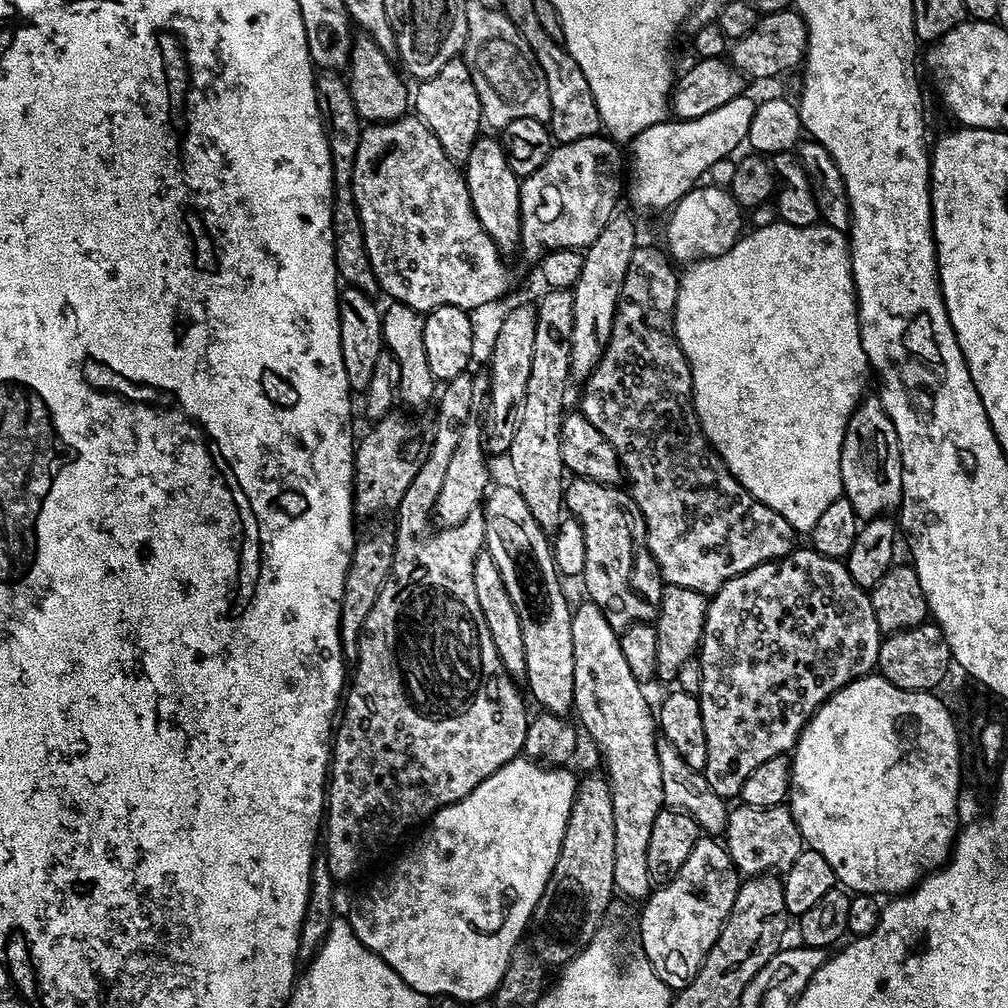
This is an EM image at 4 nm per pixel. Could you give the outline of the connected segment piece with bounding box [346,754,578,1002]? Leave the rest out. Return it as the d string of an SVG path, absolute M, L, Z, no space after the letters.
M521 754L516 759L506 762L506 766L494 770L494 774L490 774L490 778L478 782L478 786L474 786L474 790L470 790L470 794L466 794L466 798L453 804L441 804L427 821L426 827L423 829L425 832L417 838L416 845L397 862L396 872L390 873L381 884L374 885L365 894L364 900L358 901L353 906L352 913L347 913L348 925L352 927L354 934L358 934L362 946L374 950L374 954L378 954L378 958L382 958L382 962L386 962L396 971L398 978L402 978L402 982L406 982L423 996L429 998L453 996L456 1000L467 1000L467 1002L491 997L502 982L502 974L506 974L510 958L523 941L520 939L523 936L525 939L526 933L529 931L532 911L538 906L548 885L550 874L558 862L562 838L566 834L566 826L570 818L572 803L576 797L578 783L578 776L568 771L572 770L564 766L545 766L535 759Z

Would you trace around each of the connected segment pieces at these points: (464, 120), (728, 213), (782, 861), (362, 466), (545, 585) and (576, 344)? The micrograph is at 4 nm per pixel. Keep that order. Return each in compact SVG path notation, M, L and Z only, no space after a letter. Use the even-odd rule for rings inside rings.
M457 58L446 62L438 74L429 80L421 80L414 88L414 112L442 142L442 150L454 161L467 160L474 142L482 132L482 117L478 90L474 90L472 71L463 59Z
M704 187L691 188L667 213L669 216L668 225L664 228L664 240L668 243L667 255L673 261L695 262L726 254L726 250L736 245L736 241L741 239L745 231L745 213L738 201L732 197L731 191L727 187Z
M743 802L737 803L737 808L733 807L728 814L728 824L724 827L722 833L723 843L726 845L728 853L730 854L730 858L734 862L734 866L736 867L737 872L743 874L745 877L751 878L753 876L762 876L765 874L775 873L777 870L787 870L790 865L794 862L794 858L798 858L798 854L800 852L805 851L806 845L804 840L800 836L800 831L798 830L798 826L794 822L794 818L792 817L792 811L788 809L784 804L779 804L778 806L770 806L769 808L755 808L754 806L750 806L749 804L745 804Z
M389 414L383 416L381 420L375 421L372 429L364 436L364 441L355 445L356 453L356 478L354 481L354 512L357 517L372 516L368 518L376 518L379 512L388 512L399 509L402 502L402 494L406 494L406 490L410 487L410 482L414 482L414 474L418 474L420 469L419 463L413 462L405 468L400 468L404 464L404 459L408 456L408 443L412 440L412 428L408 425L408 420L404 416L396 416L397 414Z
M511 483L500 484L491 489L487 493L486 499L482 504L482 519L484 521L484 543L486 551L492 555L494 562L498 562L498 571L502 573L502 582L506 582L506 591L510 594L510 599L514 602L514 610L518 610L518 623L522 625L522 639L526 646L526 674L523 679L528 683L527 695L540 703L539 707L546 712L554 712L557 714L568 714L573 711L572 699L574 698L574 638L572 637L572 613L573 609L568 608L568 600L564 597L564 588L562 577L556 571L556 563L552 557L552 545L550 543L549 533L542 531L538 526L538 522L534 522L534 514L530 514L530 506L526 506L526 498L522 498L522 494Z
M617 214L606 222L602 234L583 249L584 261L582 274L570 290L574 298L574 334L570 338L570 366L572 376L587 381L588 375L595 370L614 330L616 307L622 294L622 282L626 282L626 270L630 270L630 258L638 247L636 224L628 216Z

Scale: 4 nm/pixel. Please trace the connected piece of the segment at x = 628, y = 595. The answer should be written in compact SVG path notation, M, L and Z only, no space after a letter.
M576 478L567 485L564 502L567 511L582 526L582 534L586 538L582 583L588 591L587 599L599 606L602 614L606 614L606 622L617 630L655 621L660 607L662 581L646 542L646 522L632 501L631 491Z

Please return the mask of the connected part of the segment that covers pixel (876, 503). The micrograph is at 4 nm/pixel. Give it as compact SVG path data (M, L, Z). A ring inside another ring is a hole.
M872 394L857 404L852 411L850 422L846 426L846 434L842 442L842 458L840 459L843 495L848 497L860 518L875 518L899 509L902 498L902 458L900 457L900 443L898 434L894 430L894 422L886 414L879 395Z

